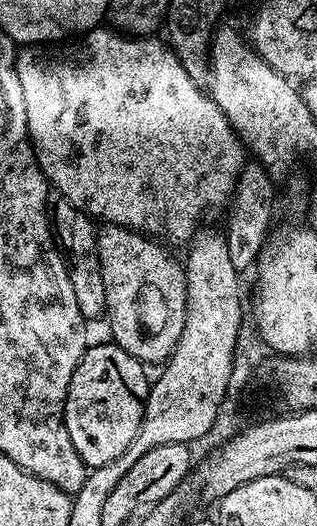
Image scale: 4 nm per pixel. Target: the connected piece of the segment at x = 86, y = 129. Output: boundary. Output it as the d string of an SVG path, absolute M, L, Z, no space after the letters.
M101 24L95 30L87 31L79 40L71 44L24 44L19 47L16 55L16 71L18 84L22 84L22 100L26 104L26 124L28 136L32 140L32 147L36 150L36 159L42 168L44 177L48 179L49 187L59 197L74 204L83 214L93 220L113 226L125 226L128 230L135 230L145 236L160 236L165 234L172 242L188 244L197 237L196 229L200 221L209 214L216 218L224 210L224 205L233 201L238 183L246 169L244 154L246 146L241 141L236 129L230 124L214 104L212 95L197 79L191 78L182 68L182 60L173 52L167 41L156 36L129 36L115 28Z

